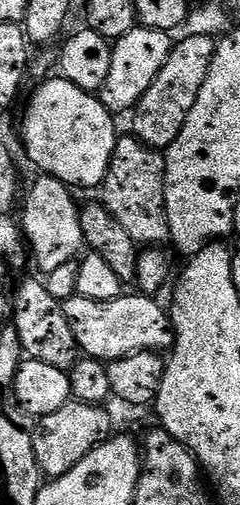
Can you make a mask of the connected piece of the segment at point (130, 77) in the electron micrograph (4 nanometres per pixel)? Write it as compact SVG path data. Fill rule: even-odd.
M141 24L135 26L132 32L128 32L128 36L117 38L113 43L112 69L104 79L102 87L96 92L99 101L110 114L129 115L133 111L144 96L144 92L152 88L156 76L160 76L160 68L164 68L168 60L171 45L172 38L167 31L149 30L147 26Z

